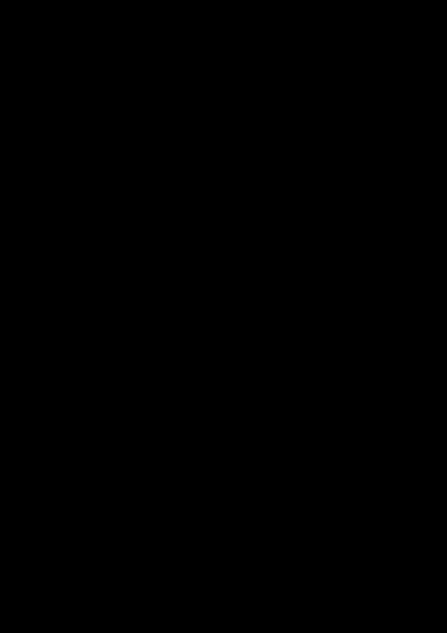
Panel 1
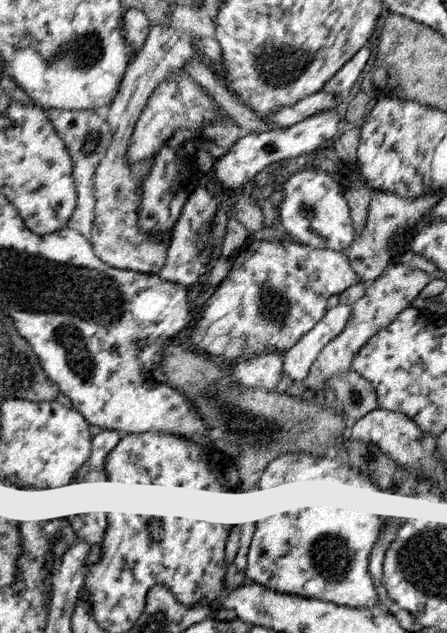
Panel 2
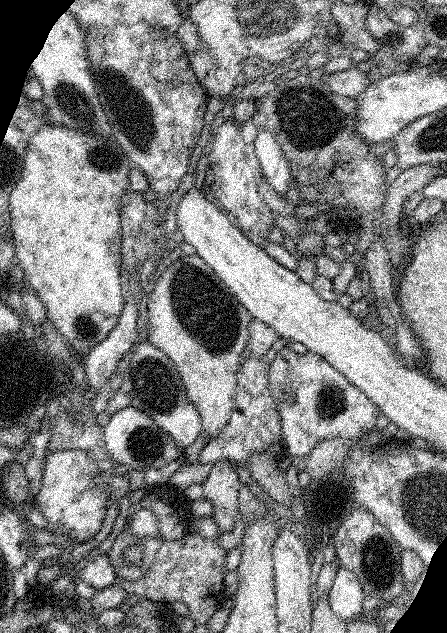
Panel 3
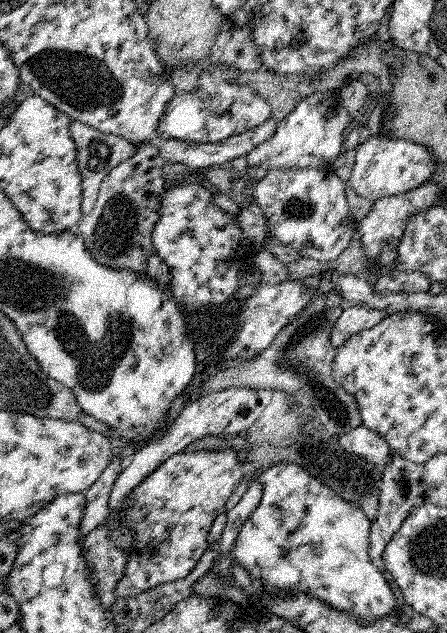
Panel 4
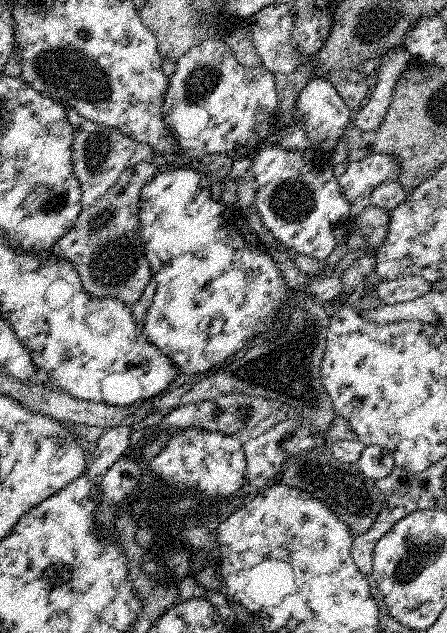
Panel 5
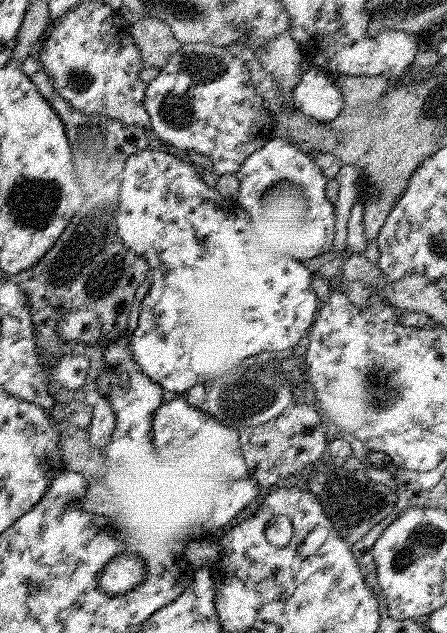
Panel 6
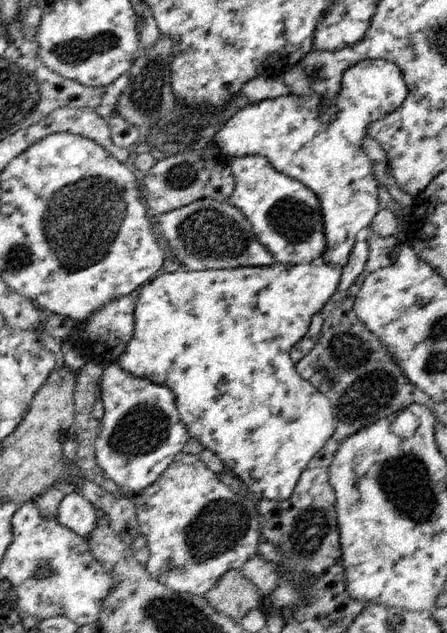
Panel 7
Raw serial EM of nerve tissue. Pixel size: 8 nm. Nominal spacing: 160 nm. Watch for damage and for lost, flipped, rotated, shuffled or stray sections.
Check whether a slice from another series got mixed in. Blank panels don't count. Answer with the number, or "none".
3

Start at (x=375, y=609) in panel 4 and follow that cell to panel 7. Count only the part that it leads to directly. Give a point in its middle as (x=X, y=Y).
(x=225, y=34)

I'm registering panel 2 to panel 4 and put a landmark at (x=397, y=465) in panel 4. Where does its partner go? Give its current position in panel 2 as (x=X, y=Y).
(x=400, y=450)

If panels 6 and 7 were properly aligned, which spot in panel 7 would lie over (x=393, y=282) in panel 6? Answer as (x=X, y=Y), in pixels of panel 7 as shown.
(x=47, y=323)

